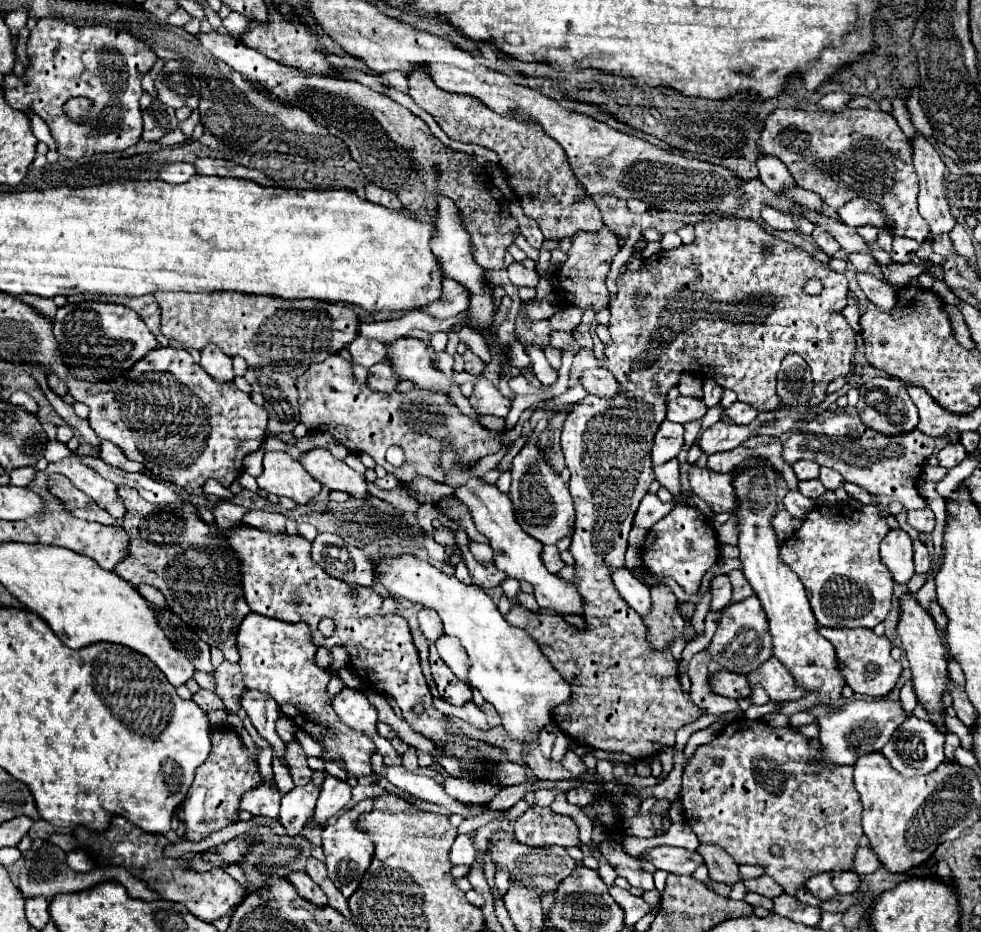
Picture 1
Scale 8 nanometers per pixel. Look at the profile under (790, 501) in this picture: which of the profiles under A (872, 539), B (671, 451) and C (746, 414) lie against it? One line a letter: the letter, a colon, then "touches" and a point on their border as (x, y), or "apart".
A: touches (809, 511)
B: apart
C: apart

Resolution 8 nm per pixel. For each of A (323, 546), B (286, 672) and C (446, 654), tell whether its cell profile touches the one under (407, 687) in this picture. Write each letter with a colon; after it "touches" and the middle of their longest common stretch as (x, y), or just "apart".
A: touches (332, 576)
B: touches (289, 623)
C: apart

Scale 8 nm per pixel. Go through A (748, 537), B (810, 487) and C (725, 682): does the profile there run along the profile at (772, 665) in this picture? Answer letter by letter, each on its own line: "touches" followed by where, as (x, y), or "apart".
A: touches (790, 674)
B: apart
C: touches (748, 680)

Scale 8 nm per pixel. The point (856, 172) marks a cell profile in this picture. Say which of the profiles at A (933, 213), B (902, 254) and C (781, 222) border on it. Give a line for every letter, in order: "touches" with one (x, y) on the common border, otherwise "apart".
A: touches (918, 185)
B: touches (907, 237)
C: apart

